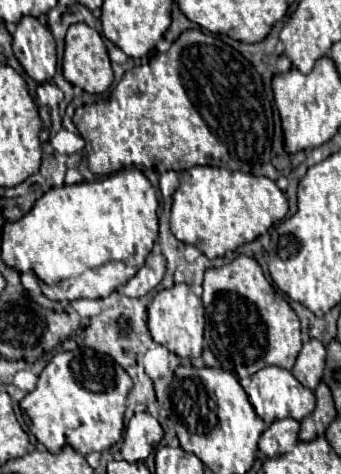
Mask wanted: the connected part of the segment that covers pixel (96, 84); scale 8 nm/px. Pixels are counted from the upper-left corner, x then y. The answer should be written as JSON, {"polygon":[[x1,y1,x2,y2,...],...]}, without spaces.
{"polygon":[[74,23,74,27,66,33,66,49,62,59,62,73,64,79,72,85,78,85,80,89,88,93,104,93,112,85,112,67,106,45,100,37,100,33,92,27,86,27,86,23]]}

